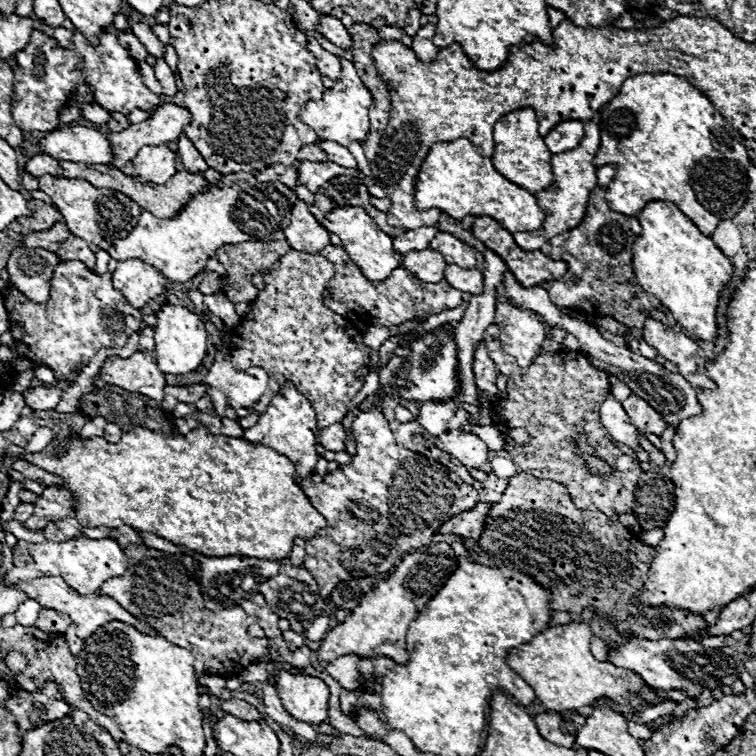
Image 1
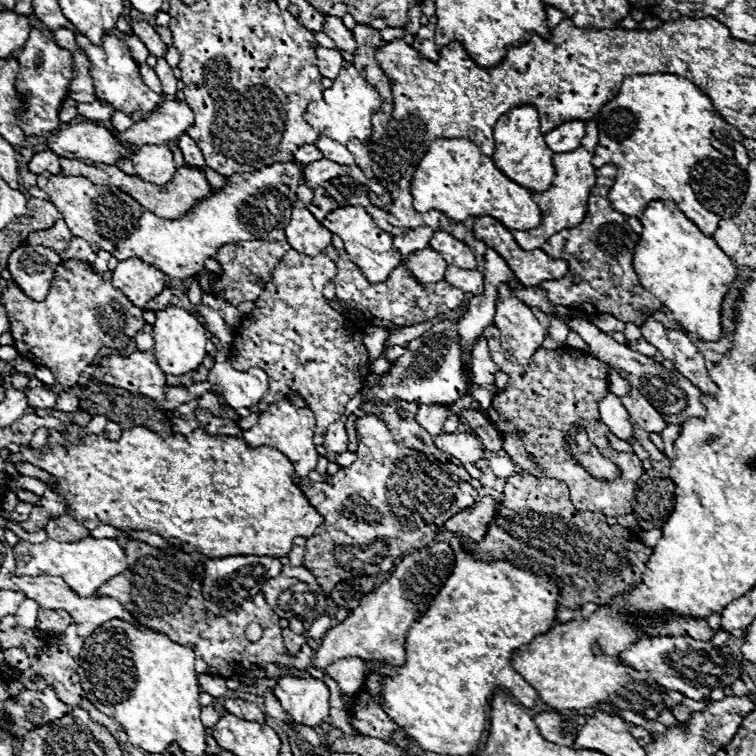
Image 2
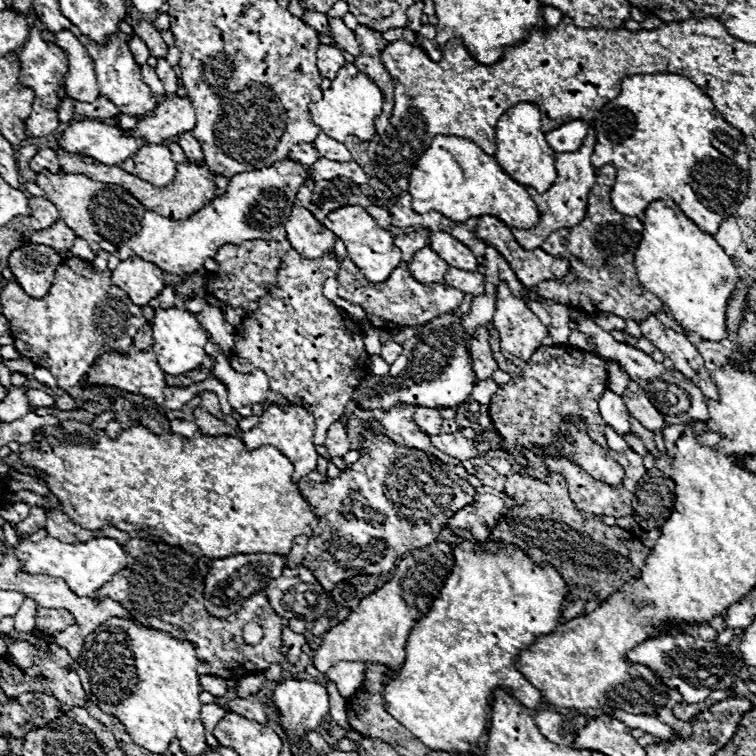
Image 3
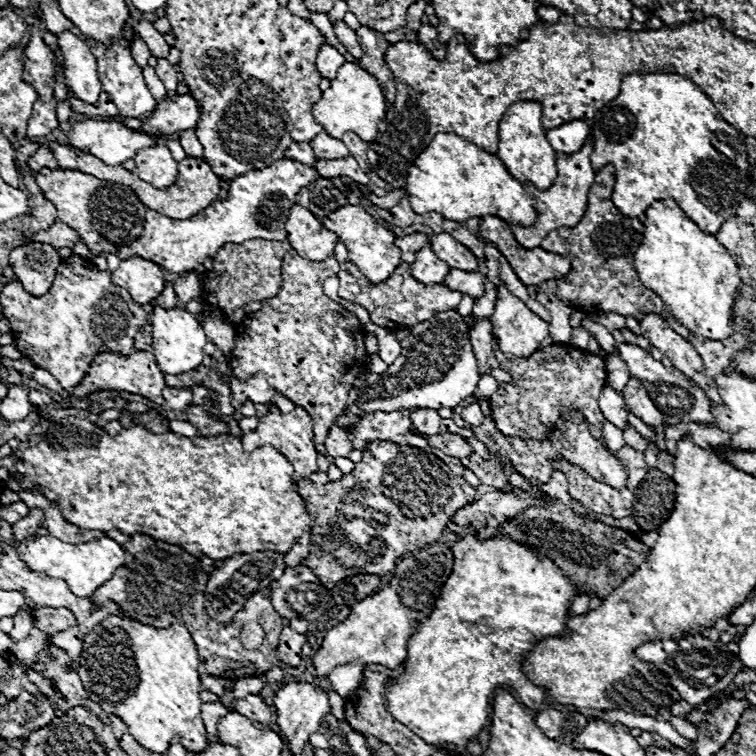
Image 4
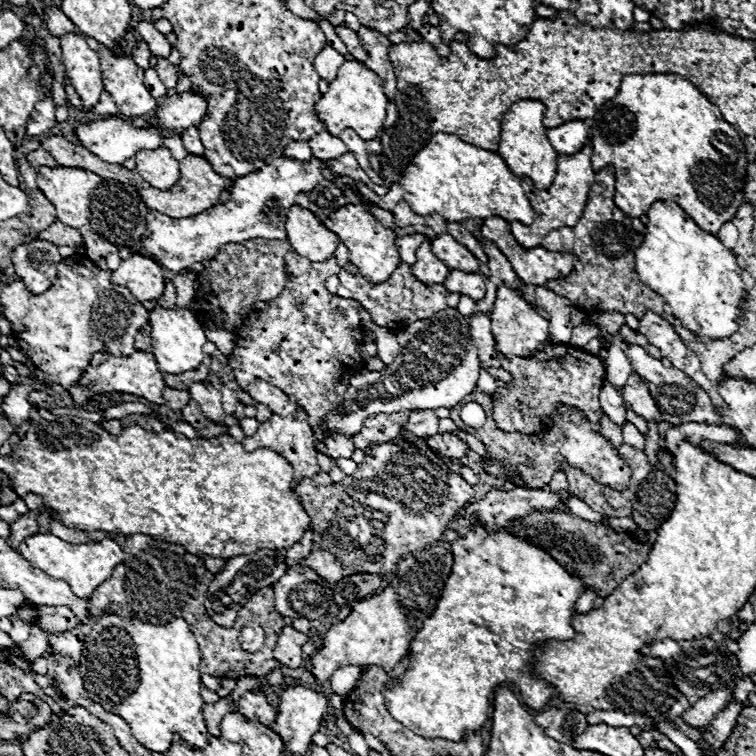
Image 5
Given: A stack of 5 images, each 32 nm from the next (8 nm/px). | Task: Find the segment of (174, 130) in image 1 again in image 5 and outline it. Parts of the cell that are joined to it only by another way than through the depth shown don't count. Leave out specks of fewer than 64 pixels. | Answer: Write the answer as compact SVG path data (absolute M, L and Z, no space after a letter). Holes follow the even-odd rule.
M192 90L168 96L156 110L154 126L186 130L192 124L200 124L208 112L208 102Z

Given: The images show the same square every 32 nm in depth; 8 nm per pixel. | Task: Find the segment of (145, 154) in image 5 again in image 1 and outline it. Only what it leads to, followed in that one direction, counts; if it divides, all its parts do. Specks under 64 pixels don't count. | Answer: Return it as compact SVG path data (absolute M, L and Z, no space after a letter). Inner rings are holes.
M166 144L140 148L132 164L134 164L136 176L154 184L166 184L178 172L174 152Z

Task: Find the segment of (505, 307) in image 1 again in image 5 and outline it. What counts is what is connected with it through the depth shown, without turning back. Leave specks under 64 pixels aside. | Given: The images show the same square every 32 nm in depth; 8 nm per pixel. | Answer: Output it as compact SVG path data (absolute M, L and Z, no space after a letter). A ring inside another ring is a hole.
M500 284L492 308L492 336L496 340L496 348L504 356L526 356L548 338L548 320L542 318L532 306L528 306L528 302L514 290L510 290L506 284Z

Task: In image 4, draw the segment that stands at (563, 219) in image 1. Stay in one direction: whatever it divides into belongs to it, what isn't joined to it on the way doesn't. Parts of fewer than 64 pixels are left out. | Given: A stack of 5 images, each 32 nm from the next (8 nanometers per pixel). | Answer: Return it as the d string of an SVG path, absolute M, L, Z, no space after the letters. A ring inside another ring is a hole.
M588 136L588 140L584 142L584 148L580 148L580 152L574 152L574 154L558 154L556 156L556 168L558 168L558 176L554 180L554 184L540 192L536 190L534 186L530 184L524 184L528 196L532 198L534 202L534 208L538 212L538 218L536 218L536 224L532 224L530 227L522 226L510 226L512 228L512 234L516 236L516 240L524 246L526 249L532 249L534 246L540 246L540 242L548 236L550 230L556 230L556 228L562 228L562 226L576 226L580 222L580 218L584 216L584 210L586 210L586 198L588 198L588 190L590 186L594 184L594 168L590 164L590 154L592 154L592 136Z

